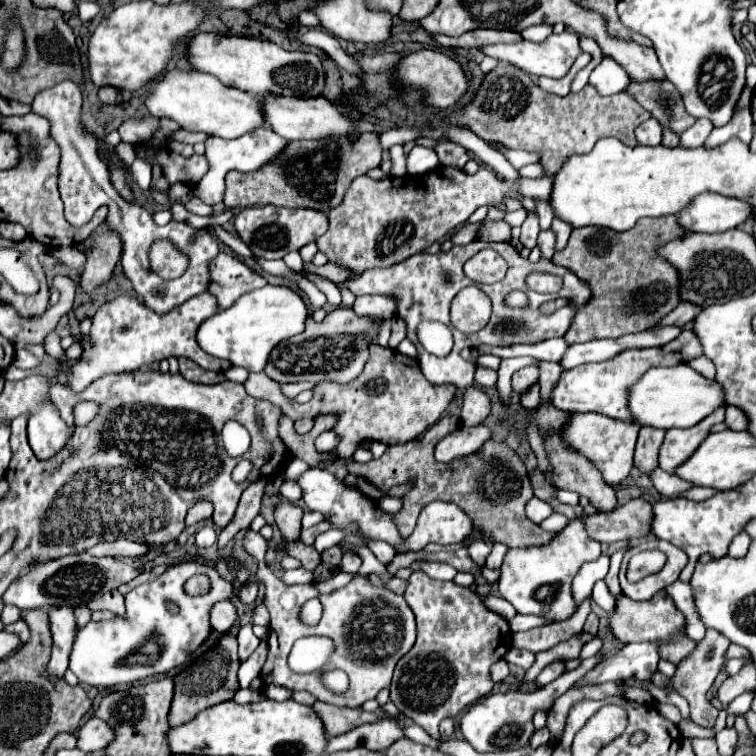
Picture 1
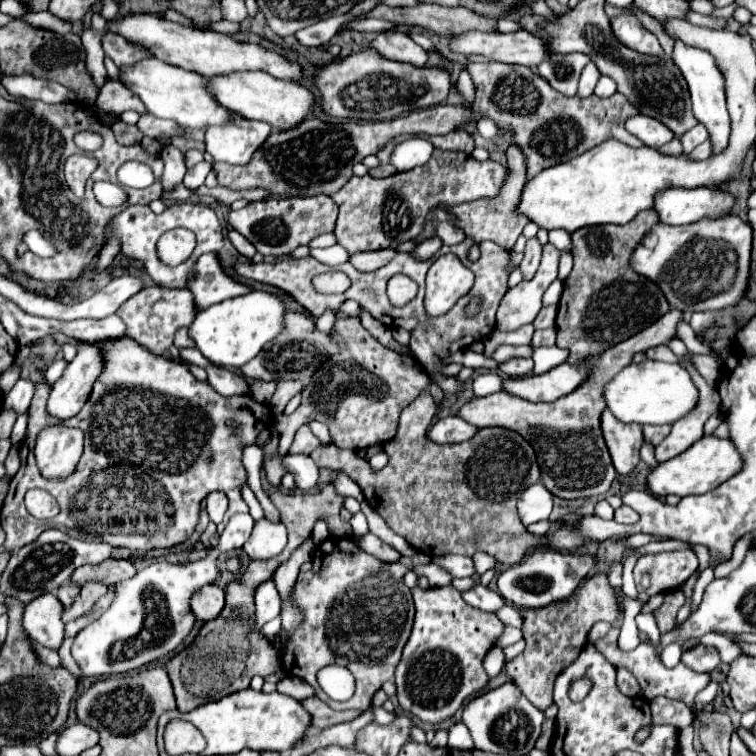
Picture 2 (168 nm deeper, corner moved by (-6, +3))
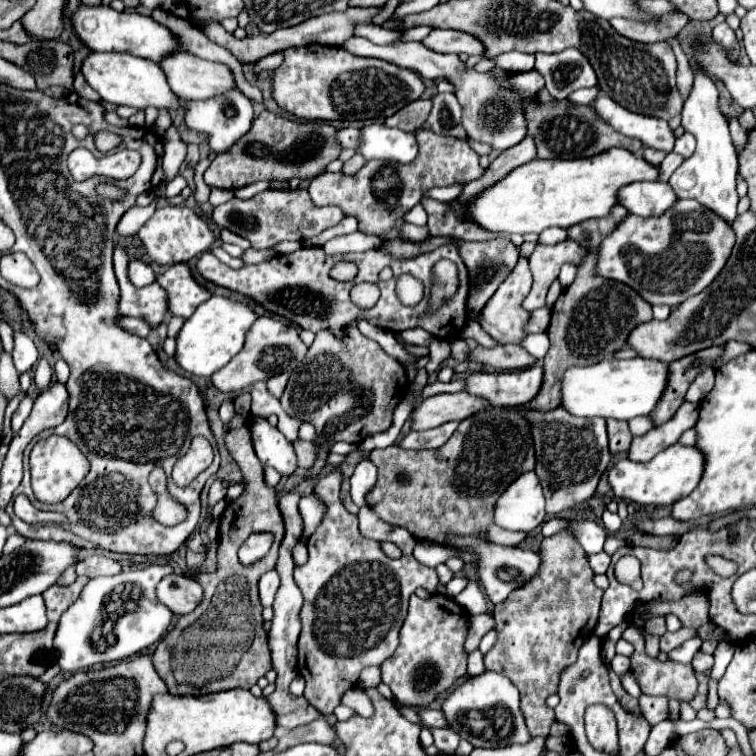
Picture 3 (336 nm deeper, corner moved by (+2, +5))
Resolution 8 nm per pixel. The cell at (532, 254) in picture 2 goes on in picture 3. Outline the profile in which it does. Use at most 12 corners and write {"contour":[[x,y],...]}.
{"contour":[[528,259],[482,309],[480,325],[500,343],[524,337],[520,307],[532,285]]}

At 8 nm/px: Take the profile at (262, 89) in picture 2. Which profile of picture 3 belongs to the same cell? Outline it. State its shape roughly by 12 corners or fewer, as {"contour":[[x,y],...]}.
{"contour":[[174,53],[160,63],[184,101],[238,89],[230,67]]}

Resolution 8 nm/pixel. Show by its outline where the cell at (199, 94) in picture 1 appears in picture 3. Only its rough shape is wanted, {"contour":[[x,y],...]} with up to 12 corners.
{"contour":[[90,53],[86,81],[108,103],[180,109],[158,63]]}

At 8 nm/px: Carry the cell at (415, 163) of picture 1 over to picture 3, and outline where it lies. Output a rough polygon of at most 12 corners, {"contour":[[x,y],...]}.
{"contour":[[384,125],[362,127],[360,153],[410,163],[414,133]]}

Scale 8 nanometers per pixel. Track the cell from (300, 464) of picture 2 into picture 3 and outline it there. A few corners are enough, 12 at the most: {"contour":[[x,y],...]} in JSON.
{"contour":[[260,417],[252,419],[258,459],[290,477],[298,469],[292,443]]}

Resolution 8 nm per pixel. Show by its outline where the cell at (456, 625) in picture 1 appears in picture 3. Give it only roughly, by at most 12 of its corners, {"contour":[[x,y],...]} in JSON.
{"contour":[[410,597],[382,663],[396,703],[428,707],[466,677],[470,617]]}

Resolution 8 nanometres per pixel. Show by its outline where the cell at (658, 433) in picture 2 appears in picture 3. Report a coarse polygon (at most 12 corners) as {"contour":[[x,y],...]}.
{"contour":[[702,349],[670,363],[662,401],[650,413],[654,427],[666,423],[684,401],[694,377],[722,353]]}

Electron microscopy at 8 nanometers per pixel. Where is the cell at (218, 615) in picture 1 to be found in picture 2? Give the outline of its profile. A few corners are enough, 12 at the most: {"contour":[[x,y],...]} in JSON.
{"contour":[[204,585],[190,599],[198,621],[210,621],[224,607],[224,591]]}

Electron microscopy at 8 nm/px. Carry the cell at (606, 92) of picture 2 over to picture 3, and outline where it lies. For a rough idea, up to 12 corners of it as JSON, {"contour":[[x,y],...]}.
{"contour":[[580,89],[570,95],[572,103],[586,103],[598,97],[598,89]]}

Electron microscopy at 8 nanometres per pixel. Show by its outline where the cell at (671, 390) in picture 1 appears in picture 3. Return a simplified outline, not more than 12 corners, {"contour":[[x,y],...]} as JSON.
{"contour":[[604,359],[570,367],[562,405],[628,421],[654,411],[668,365]]}

